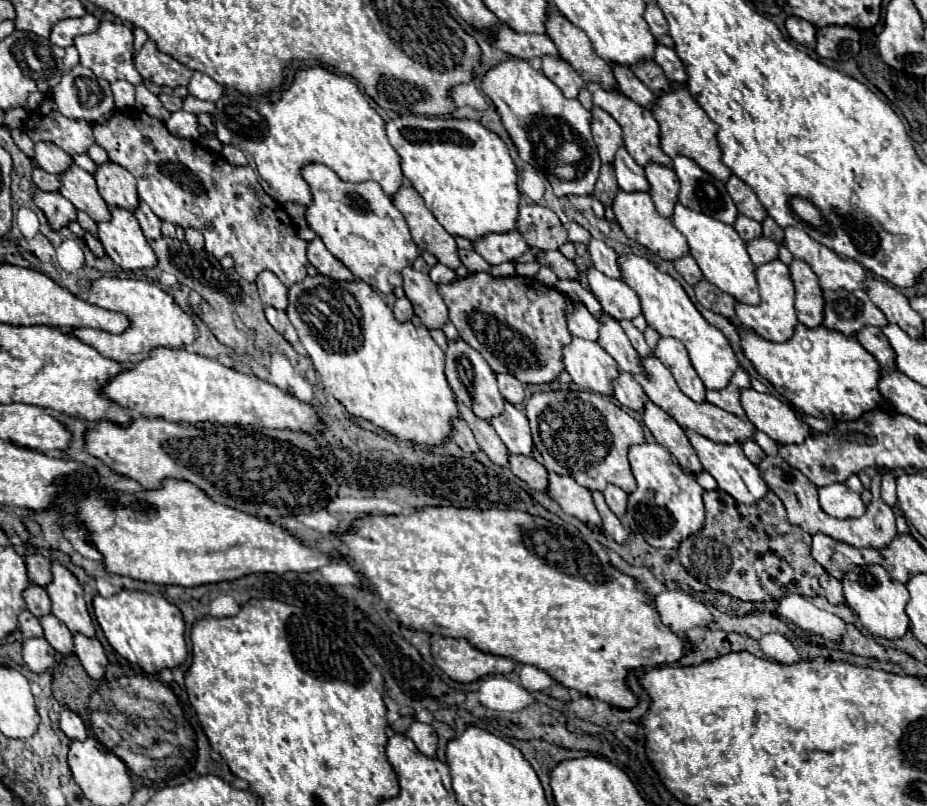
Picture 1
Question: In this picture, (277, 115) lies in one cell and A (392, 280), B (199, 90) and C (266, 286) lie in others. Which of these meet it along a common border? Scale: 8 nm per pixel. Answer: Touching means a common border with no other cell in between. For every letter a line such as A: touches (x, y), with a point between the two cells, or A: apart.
A: touches (339, 178)
B: touches (220, 96)
C: apart

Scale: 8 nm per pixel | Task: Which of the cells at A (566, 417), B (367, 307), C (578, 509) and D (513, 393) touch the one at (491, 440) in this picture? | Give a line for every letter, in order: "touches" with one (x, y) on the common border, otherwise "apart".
A: apart
B: touches (457, 408)
C: apart
D: apart

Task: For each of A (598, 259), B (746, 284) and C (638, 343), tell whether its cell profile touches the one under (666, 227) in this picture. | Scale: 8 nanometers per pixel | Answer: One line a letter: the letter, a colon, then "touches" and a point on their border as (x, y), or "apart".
A: apart
B: touches (681, 233)
C: apart

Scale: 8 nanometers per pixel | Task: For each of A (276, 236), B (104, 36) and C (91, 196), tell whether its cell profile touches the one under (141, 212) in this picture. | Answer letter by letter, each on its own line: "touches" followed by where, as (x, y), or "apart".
A: touches (151, 209)
B: apart
C: apart

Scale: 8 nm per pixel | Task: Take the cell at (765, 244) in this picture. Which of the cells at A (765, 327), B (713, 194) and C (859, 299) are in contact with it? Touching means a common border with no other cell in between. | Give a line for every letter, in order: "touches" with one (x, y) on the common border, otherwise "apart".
A: touches (766, 262)
B: apart
C: apart

